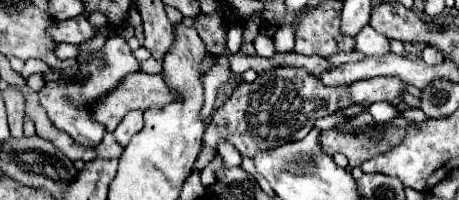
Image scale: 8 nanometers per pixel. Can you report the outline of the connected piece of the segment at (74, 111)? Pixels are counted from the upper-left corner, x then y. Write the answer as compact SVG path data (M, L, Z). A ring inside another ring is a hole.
M120 36L108 38L98 52L90 50L78 56L78 72L74 74L74 78L72 76L66 78L58 72L44 72L42 74L44 86L38 92L40 106L46 110L50 122L84 146L96 146L106 132L106 128L100 122L96 122L92 116L94 102L98 102L110 90L114 90L124 76L140 72L140 62L134 58L128 42L122 40ZM98 52L102 52L102 56L98 56Z

